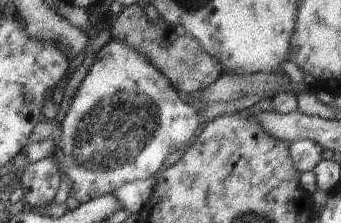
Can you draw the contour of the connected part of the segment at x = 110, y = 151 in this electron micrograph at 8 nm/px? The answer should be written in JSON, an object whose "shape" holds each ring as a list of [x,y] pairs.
{"shape":[[[112,37],[96,53],[95,61],[80,83],[69,110],[50,136],[56,143],[55,157],[60,151],[60,166],[64,175],[72,181],[70,195],[85,204],[99,195],[118,191],[127,183],[150,179],[177,158],[182,147],[186,149],[194,143],[202,125],[200,115],[198,109],[181,96],[168,76],[156,69],[147,56],[123,40]]]}

